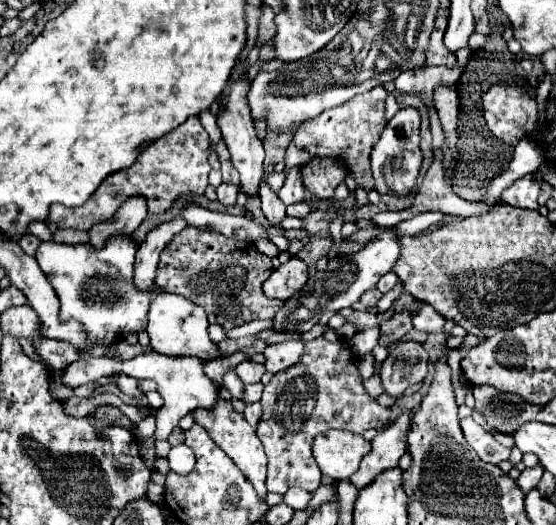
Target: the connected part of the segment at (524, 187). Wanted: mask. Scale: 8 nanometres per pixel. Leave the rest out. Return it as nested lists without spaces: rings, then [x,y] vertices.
[[[528,173],[528,175],[516,179],[508,189],[504,189],[500,199],[502,199],[502,203],[514,205],[514,207],[540,209],[538,195],[540,195],[540,183],[534,173]]]

